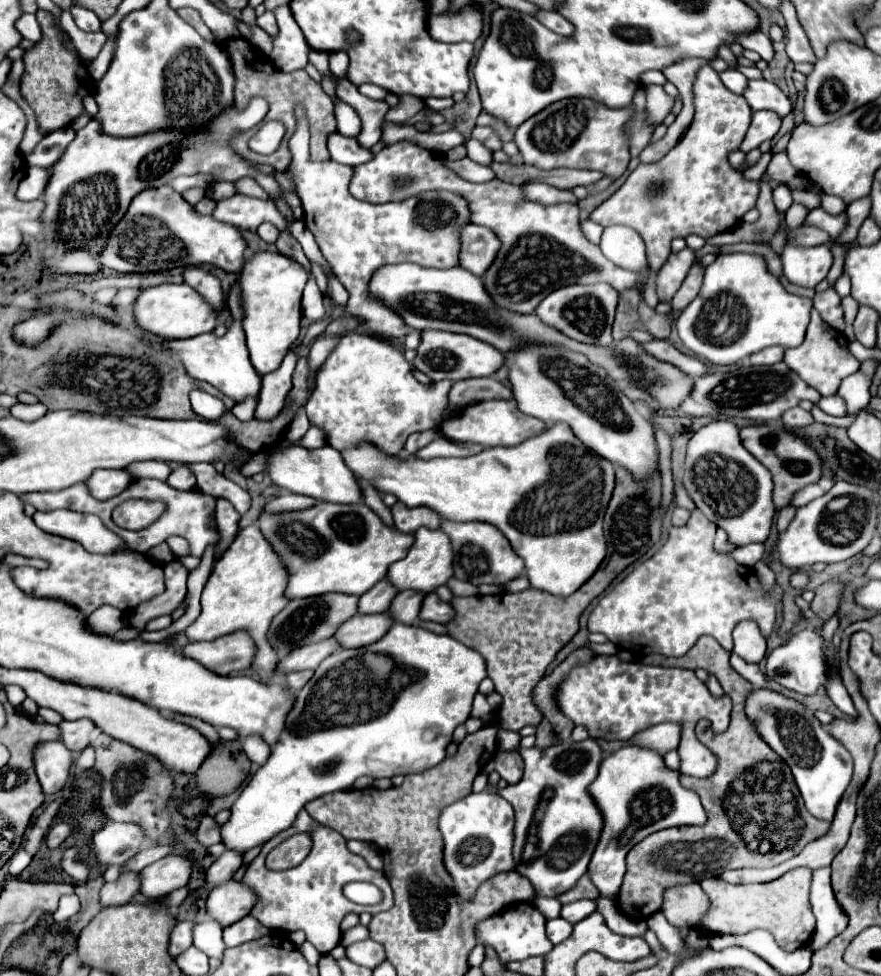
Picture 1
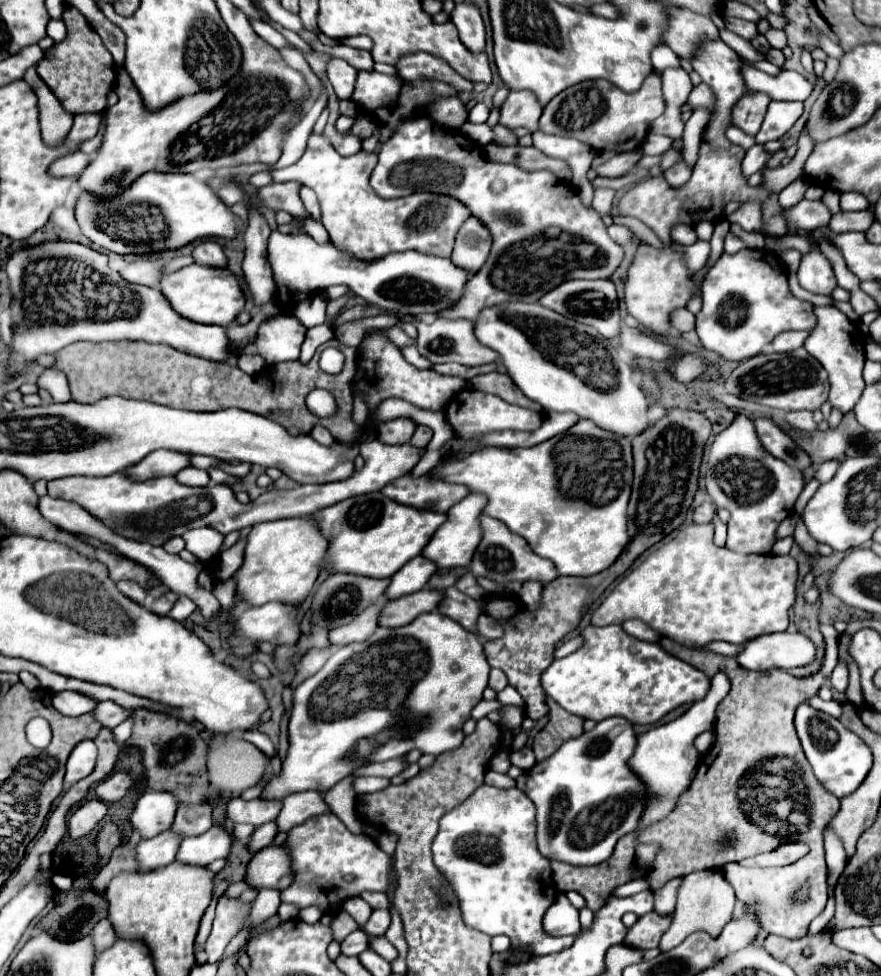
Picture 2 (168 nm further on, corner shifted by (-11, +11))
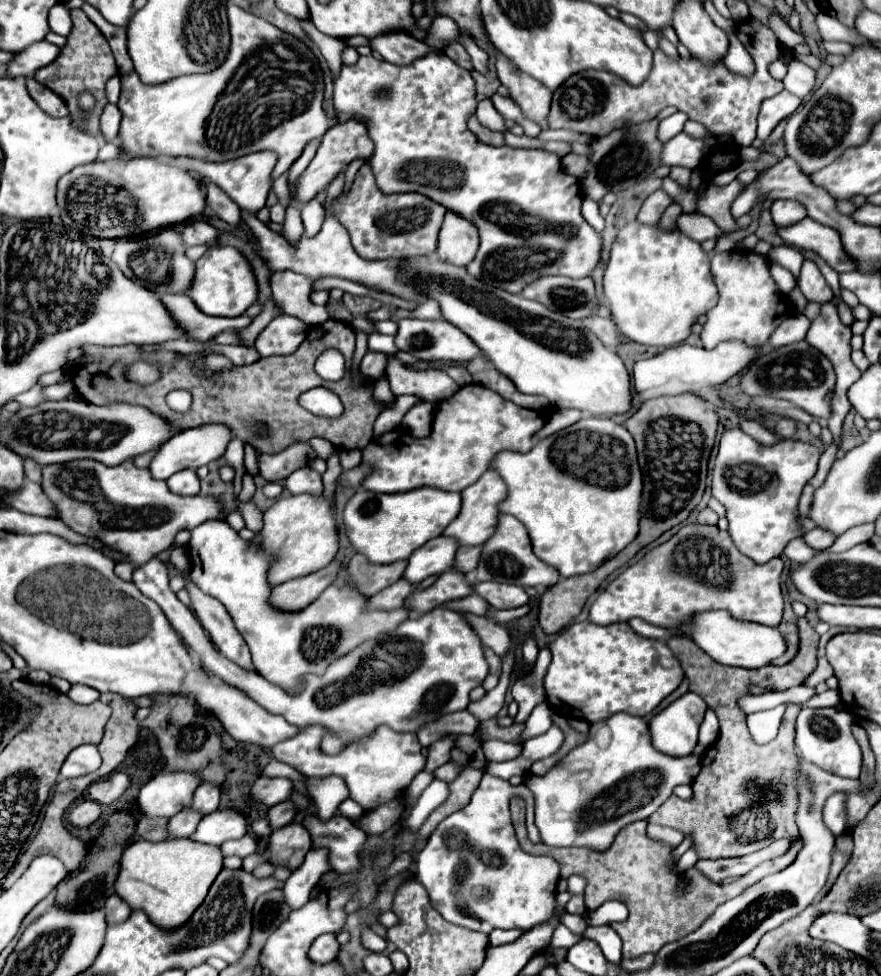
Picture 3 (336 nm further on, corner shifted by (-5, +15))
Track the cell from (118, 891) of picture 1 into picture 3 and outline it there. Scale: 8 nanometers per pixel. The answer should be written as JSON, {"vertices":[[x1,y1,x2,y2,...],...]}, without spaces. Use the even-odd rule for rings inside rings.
{"vertices":[[185,808,181,812,177,812,177,816,173,816,169,820,169,838,181,838,181,836,191,836,197,828,197,824,201,822,201,812,193,810,193,808]]}

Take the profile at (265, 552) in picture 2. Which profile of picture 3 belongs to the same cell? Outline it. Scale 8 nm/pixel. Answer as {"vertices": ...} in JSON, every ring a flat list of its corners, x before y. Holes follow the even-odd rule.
{"vertices":[[299,494,289,498,279,498,263,516,261,542,267,552,277,554,277,562,269,570,269,580,273,586,283,584,289,578,305,576,309,572,317,572,325,568,339,552,341,538,339,526,335,520,335,506,331,498]]}

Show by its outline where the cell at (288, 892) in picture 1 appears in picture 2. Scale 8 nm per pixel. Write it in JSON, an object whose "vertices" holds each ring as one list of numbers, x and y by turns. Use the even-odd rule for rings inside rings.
{"vertices":[[331,812,313,816,303,824,289,830,283,846,287,846,293,868,293,884,281,892,281,902,293,904,299,910,317,906,321,912,329,912,333,916,331,930,333,940,343,942,353,930,357,930,357,922,345,912,343,904,349,898,361,896,361,892,387,892,389,890,389,874,393,872,391,856,385,854,375,840,361,834,351,834,345,824],[353,874,353,882,345,882,343,876]]}

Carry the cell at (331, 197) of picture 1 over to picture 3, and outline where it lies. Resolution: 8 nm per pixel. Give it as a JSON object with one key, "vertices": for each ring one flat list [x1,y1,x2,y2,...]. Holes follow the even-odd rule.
{"vertices":[[363,164,355,176,351,192,341,194,337,204,333,204,333,212,337,212,337,218,349,230,353,248,361,258,365,258,365,260,387,260,387,258,401,258,401,256,433,254,437,248,437,232,441,228,441,220,443,220,447,208,429,200,423,194,383,194,375,184,375,176,373,176,371,167]]}

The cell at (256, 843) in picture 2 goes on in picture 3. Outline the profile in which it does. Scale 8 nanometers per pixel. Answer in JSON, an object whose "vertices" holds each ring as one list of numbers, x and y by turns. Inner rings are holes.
{"vertices":[[291,800,287,802,281,802,281,804,275,804,271,810,269,810,269,822,273,828,281,828,281,826,287,826,293,822,297,814,297,808]]}

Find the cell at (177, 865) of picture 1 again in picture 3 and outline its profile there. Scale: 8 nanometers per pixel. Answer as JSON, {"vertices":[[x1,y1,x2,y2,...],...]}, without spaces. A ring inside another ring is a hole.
{"vertices":[[225,808,225,810,215,810,209,816,205,816,191,838,197,842,221,846,225,840,235,840,235,838,245,836,247,828,249,828,249,822,243,812]]}

